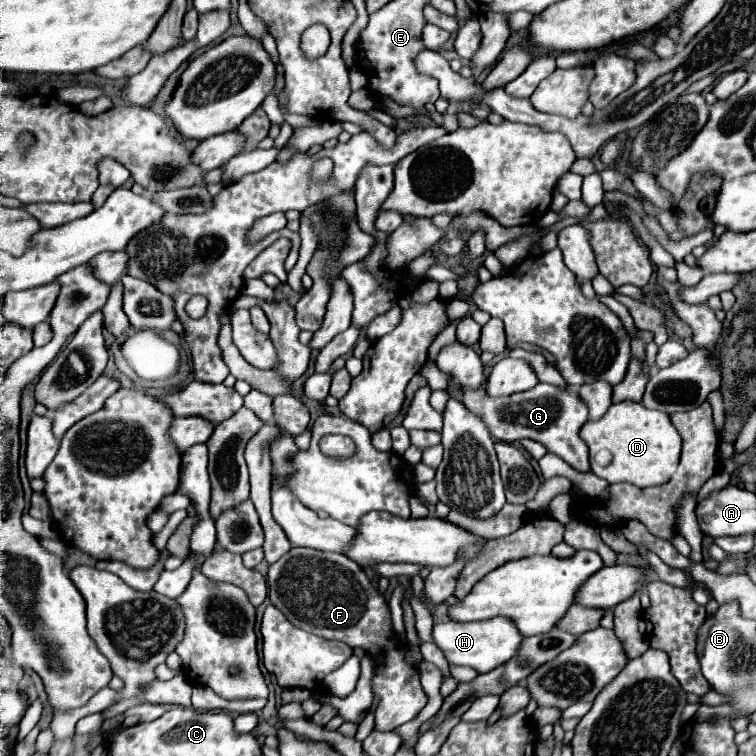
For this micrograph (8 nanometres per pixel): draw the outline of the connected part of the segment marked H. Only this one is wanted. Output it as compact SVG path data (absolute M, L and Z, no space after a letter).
M504 616L478 620L478 622L454 622L454 620L442 622L442 624L434 626L432 636L434 636L436 646L442 648L444 656L450 664L470 666L478 674L490 672L490 670L498 668L500 664L508 662L512 656L516 656L516 652L522 644L522 634L516 628L514 620L504 618Z

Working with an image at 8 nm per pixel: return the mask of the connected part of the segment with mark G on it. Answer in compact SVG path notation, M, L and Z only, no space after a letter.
M486 384L482 390L464 390L460 392L460 400L474 412L478 412L490 428L490 434L498 442L514 442L522 438L536 440L554 452L562 460L566 460L572 468L580 472L588 472L588 446L578 436L582 424L588 420L588 406L576 392L570 388L560 388L554 384L540 384L532 390L514 394L510 398L490 398L486 394Z

